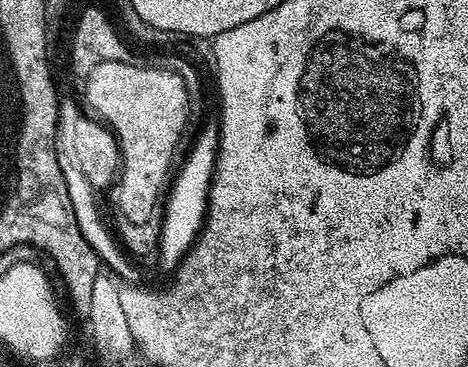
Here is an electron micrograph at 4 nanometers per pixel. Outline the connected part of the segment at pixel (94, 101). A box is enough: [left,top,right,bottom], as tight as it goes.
[83,61,190,225]

